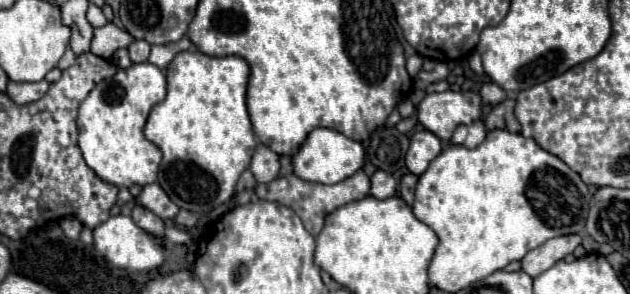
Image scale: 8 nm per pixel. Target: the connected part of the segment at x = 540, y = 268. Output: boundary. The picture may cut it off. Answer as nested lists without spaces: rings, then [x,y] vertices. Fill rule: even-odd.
[[[568,234],[568,236],[552,238],[548,242],[544,242],[542,246],[530,250],[522,258],[522,270],[534,278],[534,276],[542,274],[544,270],[552,268],[558,260],[566,258],[568,254],[572,254],[574,248],[580,246],[580,244],[582,244],[582,236],[580,234]]]

